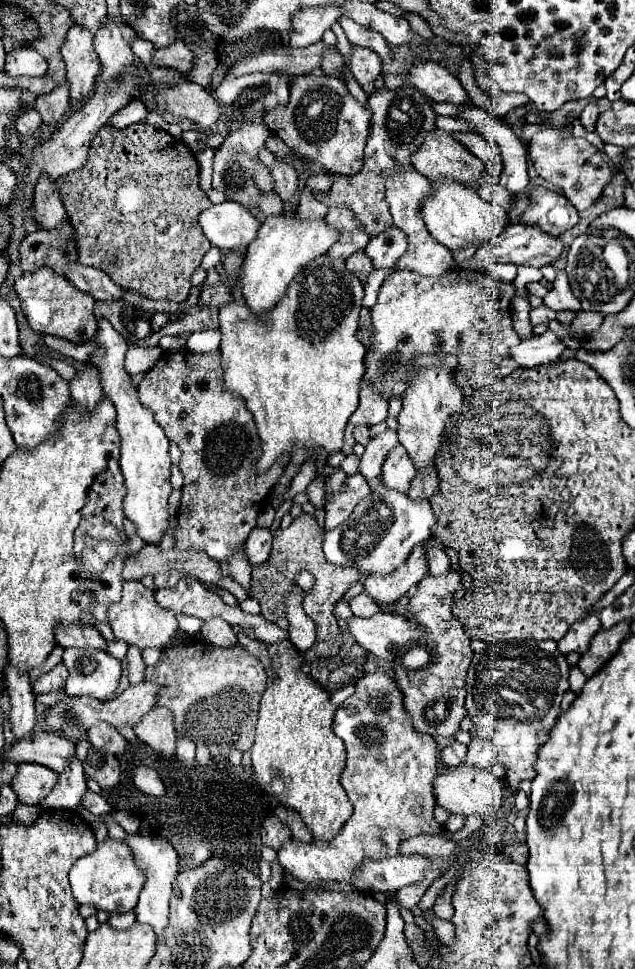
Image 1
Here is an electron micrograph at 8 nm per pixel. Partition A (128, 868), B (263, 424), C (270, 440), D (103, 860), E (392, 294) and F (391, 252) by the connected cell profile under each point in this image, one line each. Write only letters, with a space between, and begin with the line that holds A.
A D
B C
E
F

